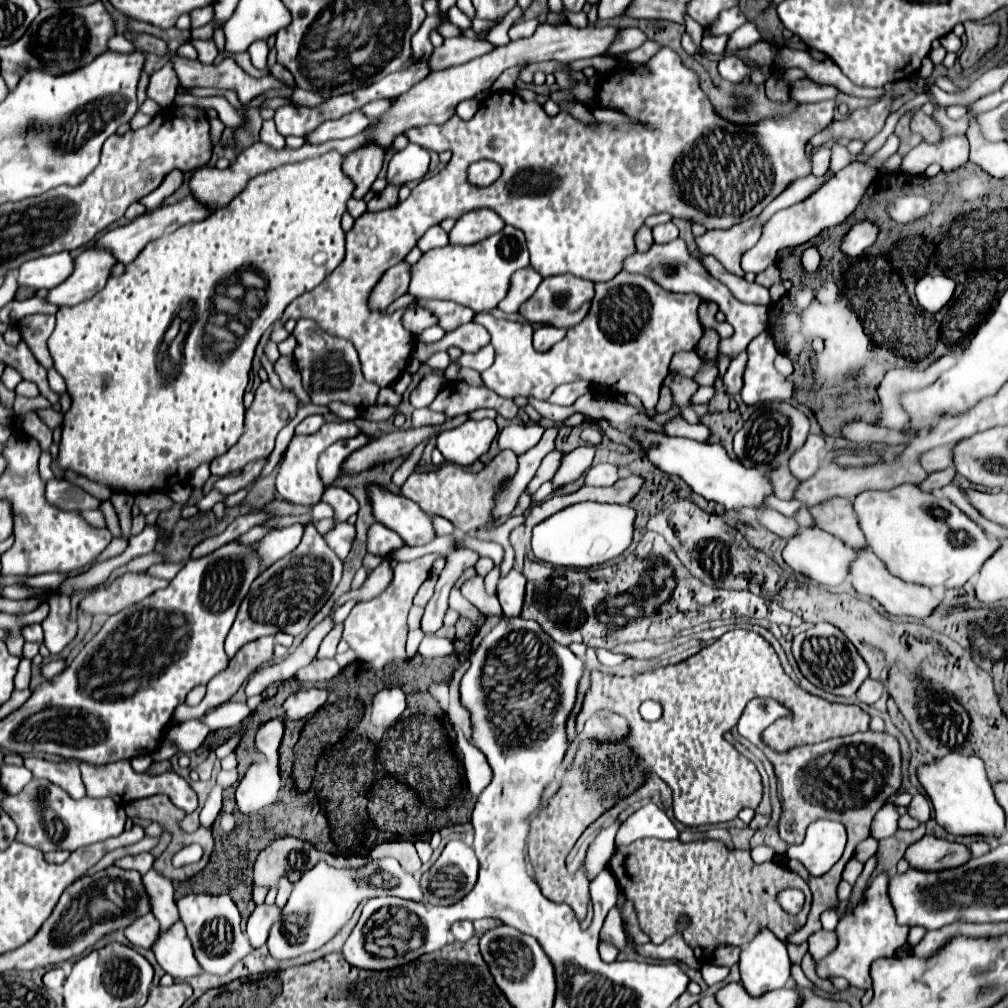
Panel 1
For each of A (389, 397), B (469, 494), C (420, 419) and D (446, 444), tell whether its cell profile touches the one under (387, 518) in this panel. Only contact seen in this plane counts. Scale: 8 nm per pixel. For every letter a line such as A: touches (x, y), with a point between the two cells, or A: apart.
A: apart
B: touches (414, 503)
C: apart
D: apart

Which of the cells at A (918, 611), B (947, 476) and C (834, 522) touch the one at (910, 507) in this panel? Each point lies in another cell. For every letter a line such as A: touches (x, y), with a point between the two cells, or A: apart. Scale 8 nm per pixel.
A: touches (893, 573)
B: touches (927, 491)
C: touches (858, 524)

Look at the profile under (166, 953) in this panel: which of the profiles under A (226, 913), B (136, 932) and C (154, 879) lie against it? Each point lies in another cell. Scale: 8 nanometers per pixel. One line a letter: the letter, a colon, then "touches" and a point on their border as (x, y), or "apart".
A: touches (191, 945)
B: touches (154, 940)
C: touches (170, 926)

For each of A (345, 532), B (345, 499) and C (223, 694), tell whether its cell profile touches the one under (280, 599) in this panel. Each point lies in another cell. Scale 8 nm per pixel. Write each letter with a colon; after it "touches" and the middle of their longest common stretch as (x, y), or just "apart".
A: touches (332, 549)
B: touches (330, 507)
C: touches (250, 642)

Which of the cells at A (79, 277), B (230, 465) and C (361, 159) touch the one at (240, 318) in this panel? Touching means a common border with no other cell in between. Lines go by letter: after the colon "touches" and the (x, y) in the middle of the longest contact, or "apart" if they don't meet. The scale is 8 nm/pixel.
A: touches (88, 298)
B: touches (236, 442)
C: touches (347, 177)

